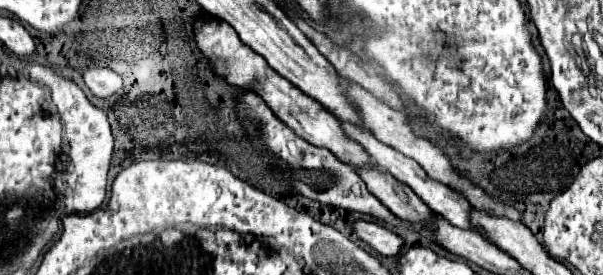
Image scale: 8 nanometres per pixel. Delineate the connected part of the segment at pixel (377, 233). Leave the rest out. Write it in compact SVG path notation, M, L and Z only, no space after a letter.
M352 221L350 227L352 227L354 235L358 235L364 243L368 243L380 255L388 255L388 257L398 255L400 247L402 247L402 239L394 231L390 231L390 229L386 229L386 227L378 225L378 223Z

